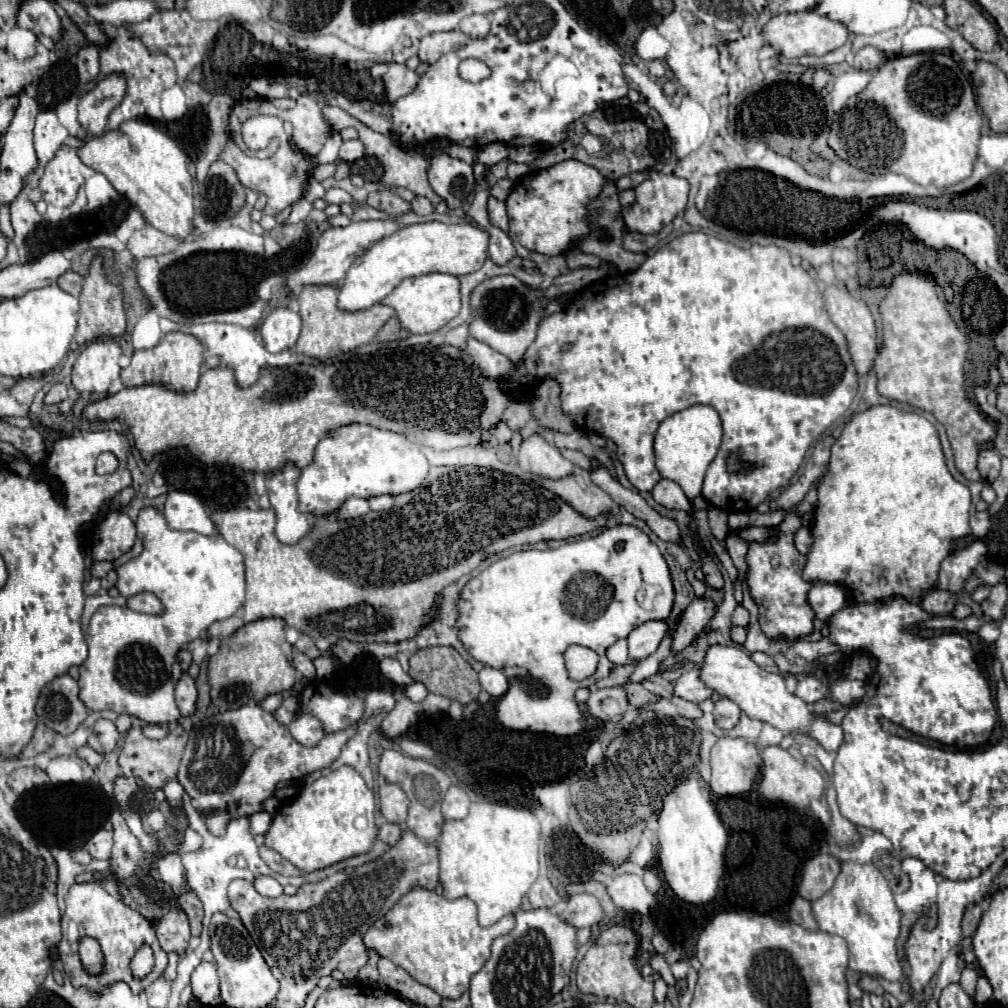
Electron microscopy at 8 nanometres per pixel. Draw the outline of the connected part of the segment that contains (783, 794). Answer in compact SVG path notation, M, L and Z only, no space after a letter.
M768 746L762 750L762 758L764 758L764 776L762 776L762 782L758 786L758 794L762 798L772 800L772 802L784 802L796 810L808 812L810 802L818 800L824 794L826 784L824 784L824 778L820 776L820 772L814 770L812 766L808 766L806 762L796 760L784 748Z

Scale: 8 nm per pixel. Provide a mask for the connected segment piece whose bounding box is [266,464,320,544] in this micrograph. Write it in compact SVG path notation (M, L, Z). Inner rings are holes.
M286 464L280 472L266 476L266 488L270 494L272 508L276 510L276 536L284 544L296 544L302 536L306 536L316 520L314 514L298 512L298 494L296 482L300 476L300 468Z

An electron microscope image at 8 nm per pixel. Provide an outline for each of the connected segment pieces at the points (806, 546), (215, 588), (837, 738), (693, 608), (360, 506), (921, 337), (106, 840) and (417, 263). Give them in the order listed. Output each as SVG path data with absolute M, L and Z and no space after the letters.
M806 526L800 528L800 530L796 532L794 542L796 542L796 548L798 548L802 554L806 554L806 552L810 550L810 546L812 546L812 530L806 528Z
M144 508L138 516L136 530L142 536L144 550L138 558L116 568L118 578L146 578L146 592L162 600L160 614L140 614L127 606L102 606L94 612L88 628L88 658L80 664L80 700L88 710L112 710L116 714L132 714L148 724L176 726L180 710L174 702L172 666L178 650L196 640L212 622L232 616L244 602L244 560L238 550L224 538L208 538L196 532L174 532L166 526L164 516L156 508Z
M720 644L710 646L706 650L704 664L700 668L700 680L708 688L712 688L716 694L736 702L742 708L742 712L746 712L750 718L768 722L784 732L806 732L812 738L816 738L826 750L838 750L838 746L844 742L844 734L842 734L840 726L820 718L814 710L810 710L806 706L804 700L800 700L796 694L788 692L786 682L780 674L762 670L738 646L720 646Z
M702 596L702 598L694 598L688 608L684 610L684 616L680 620L680 626L674 634L674 642L672 642L672 650L682 650L686 648L694 636L698 632L702 632L702 628L712 620L712 616L716 614L716 606L710 598Z
M350 498L346 500L336 512L328 514L328 516L338 516L338 518L358 518L358 516L364 516L368 514L370 508L368 508L368 500L362 500L362 498Z
M920 274L896 276L880 304L880 314L884 342L874 362L878 392L888 400L906 402L934 414L934 418L946 428L958 472L966 480L980 480L976 458L980 444L995 437L996 423L988 420L964 394L964 360L968 342L952 322L946 302L938 298L936 284Z
M98 830L86 844L88 852L92 854L92 858L98 858L98 860L110 860L112 856L112 844L114 844L114 838L112 838L112 832L110 830Z
M470 222L464 224L412 224L402 226L392 236L372 244L362 256L358 256L348 268L342 286L338 290L338 308L346 312L366 310L372 304L382 302L404 278L422 274L452 274L464 276L478 270L488 256L488 234Z

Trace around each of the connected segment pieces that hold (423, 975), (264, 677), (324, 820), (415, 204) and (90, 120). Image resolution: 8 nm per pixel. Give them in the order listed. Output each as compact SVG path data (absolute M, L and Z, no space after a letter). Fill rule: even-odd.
M412 888L368 928L364 944L404 968L416 982L432 988L442 998L456 1000L488 960L494 938L508 934L514 924L514 916L504 916L504 920L484 928L478 924L476 904L472 900L448 900L436 890Z
M264 618L244 624L226 642L222 642L220 650L208 660L210 698L218 710L240 708L240 704L244 704L248 698L260 702L270 694L278 694L294 686L296 682L296 670L292 666L294 648L286 642L284 634L286 634L284 620Z
M342 766L302 788L296 798L284 800L274 816L264 844L280 852L296 868L314 872L372 848L378 832L374 808L374 794L366 788L360 774L350 766Z
M414 198L412 202L410 202L410 210L414 212L414 214L432 214L432 210L434 210L434 206L430 204L430 200L428 198Z
M120 74L106 76L94 86L94 90L86 92L78 104L78 124L88 136L102 136L106 132L108 114L122 102L124 92L126 80Z

